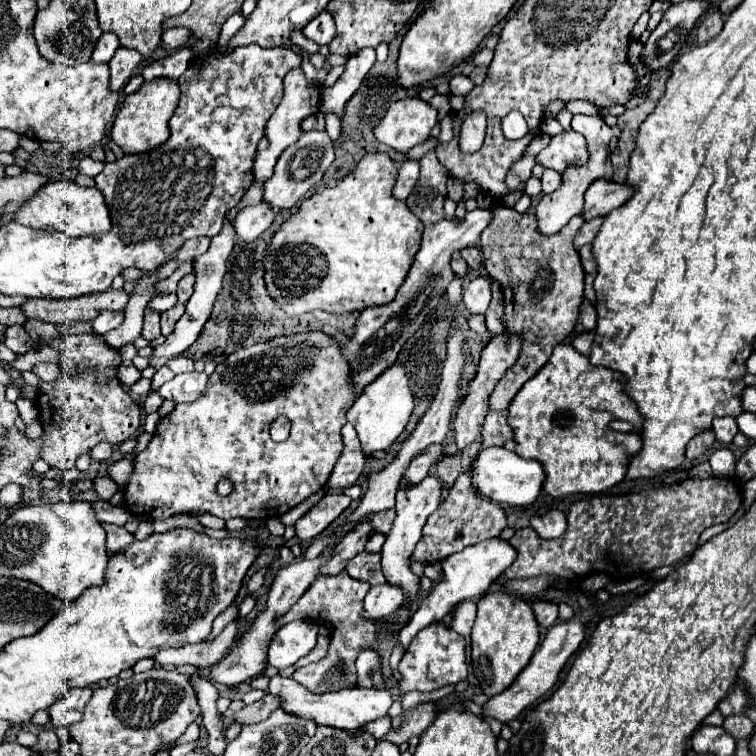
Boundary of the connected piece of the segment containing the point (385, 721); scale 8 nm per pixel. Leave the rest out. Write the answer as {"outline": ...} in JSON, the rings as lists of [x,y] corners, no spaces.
{"outline":[[[383,716],[383,718],[377,718],[373,722],[367,722],[367,732],[371,732],[375,738],[385,736],[389,730],[391,730],[391,718],[389,716]]]}

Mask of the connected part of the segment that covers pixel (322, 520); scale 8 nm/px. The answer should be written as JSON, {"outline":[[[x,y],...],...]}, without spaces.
{"outline":[[[327,492],[315,508],[311,508],[301,520],[297,520],[295,530],[297,538],[303,542],[313,540],[319,536],[335,518],[339,518],[341,512],[345,512],[351,504],[351,498],[347,494],[337,494],[337,492]]]}

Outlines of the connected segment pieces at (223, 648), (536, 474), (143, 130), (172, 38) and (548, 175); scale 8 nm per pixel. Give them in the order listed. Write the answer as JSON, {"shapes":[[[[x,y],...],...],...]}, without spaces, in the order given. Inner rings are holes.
{"shapes":[[[[231,622],[215,640],[161,650],[155,656],[155,662],[159,662],[161,666],[169,666],[169,664],[171,666],[193,664],[199,670],[207,670],[213,664],[217,664],[219,658],[223,658],[223,654],[227,654],[227,650],[233,646],[233,642],[237,642],[239,632],[241,632],[239,622]]],[[[481,448],[479,454],[475,456],[475,462],[471,464],[471,478],[473,478],[473,488],[477,490],[479,496],[491,500],[491,502],[505,502],[511,506],[527,506],[535,502],[543,488],[543,466],[535,460],[523,460],[515,452],[509,452],[505,448]]],[[[155,78],[151,82],[143,82],[143,86],[129,94],[115,118],[111,138],[125,154],[137,154],[145,150],[153,150],[161,146],[169,138],[169,118],[175,112],[179,100],[179,84],[171,82],[171,78]]],[[[171,28],[171,30],[163,32],[161,46],[165,50],[177,50],[177,48],[183,48],[185,44],[189,44],[189,40],[191,40],[189,30],[185,30],[185,28]]],[[[545,170],[541,176],[541,184],[543,184],[543,194],[549,194],[561,186],[561,176],[555,170]]]]}

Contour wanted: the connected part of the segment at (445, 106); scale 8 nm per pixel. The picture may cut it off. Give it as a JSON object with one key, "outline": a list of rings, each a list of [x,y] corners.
{"outline":[[[435,94],[431,100],[429,100],[429,104],[433,106],[433,108],[437,108],[437,112],[439,112],[439,122],[451,112],[451,108],[449,108],[449,98],[447,96],[441,96],[441,94]]]}

